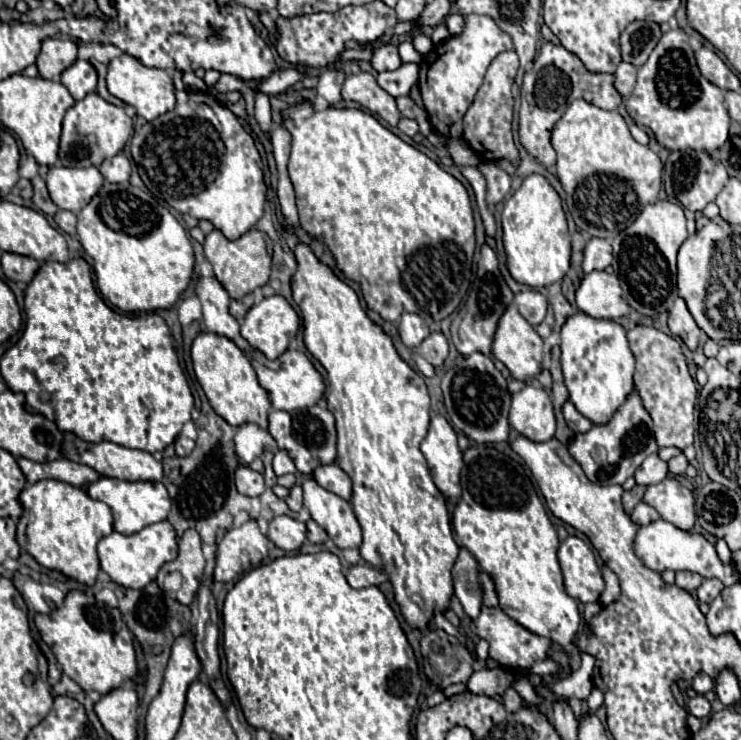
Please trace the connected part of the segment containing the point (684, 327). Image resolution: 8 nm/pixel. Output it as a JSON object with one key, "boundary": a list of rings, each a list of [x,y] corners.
{"boundary":[[[676,298],[674,308],[672,308],[670,316],[668,316],[668,326],[670,326],[672,334],[680,336],[688,344],[688,348],[694,350],[698,346],[702,330],[698,328],[696,320],[692,318],[692,314],[690,314],[690,310],[688,310],[688,306],[686,306],[686,302],[682,298]]]}

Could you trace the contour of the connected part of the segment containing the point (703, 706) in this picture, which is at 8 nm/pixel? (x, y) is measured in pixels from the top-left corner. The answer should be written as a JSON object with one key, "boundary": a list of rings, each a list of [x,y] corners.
{"boundary":[[[696,696],[688,702],[688,712],[696,718],[706,718],[710,714],[710,702],[704,696]]]}

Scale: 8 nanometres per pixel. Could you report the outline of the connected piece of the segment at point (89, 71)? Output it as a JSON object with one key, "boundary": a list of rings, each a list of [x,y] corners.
{"boundary":[[[76,60],[70,68],[66,68],[60,76],[60,82],[70,90],[70,94],[80,100],[88,92],[96,90],[96,70],[86,60]]]}

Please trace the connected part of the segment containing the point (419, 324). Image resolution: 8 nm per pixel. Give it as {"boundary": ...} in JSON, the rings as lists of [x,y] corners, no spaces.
{"boundary":[[[410,312],[402,314],[398,332],[400,332],[400,338],[402,338],[404,346],[408,346],[408,348],[420,346],[420,342],[430,334],[426,322],[418,314],[410,314]]]}

